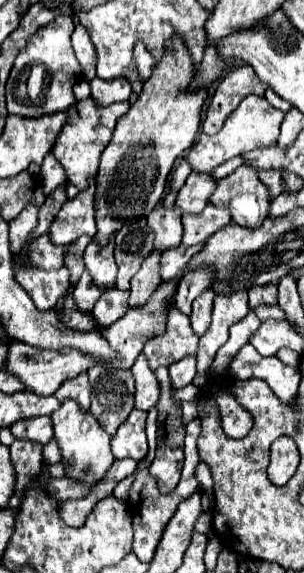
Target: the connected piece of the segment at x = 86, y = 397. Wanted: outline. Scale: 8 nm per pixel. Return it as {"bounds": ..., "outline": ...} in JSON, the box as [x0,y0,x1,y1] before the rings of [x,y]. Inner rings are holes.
{"bounds":[54,372,90,412],"outline":[[[86,372],[80,374],[78,378],[66,380],[66,382],[56,390],[54,396],[56,396],[60,402],[72,398],[72,400],[78,402],[78,406],[80,406],[84,412],[88,412],[88,408],[90,408],[90,384],[88,384]]]}

